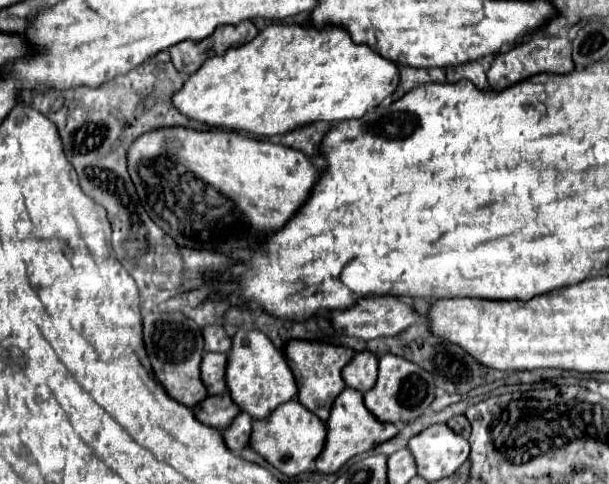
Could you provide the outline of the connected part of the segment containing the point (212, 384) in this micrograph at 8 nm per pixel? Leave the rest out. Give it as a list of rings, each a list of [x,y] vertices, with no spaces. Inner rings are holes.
[[[205,352],[203,354],[201,380],[203,380],[209,396],[227,392],[227,386],[225,386],[225,364],[227,364],[227,354],[217,354],[217,352]]]

